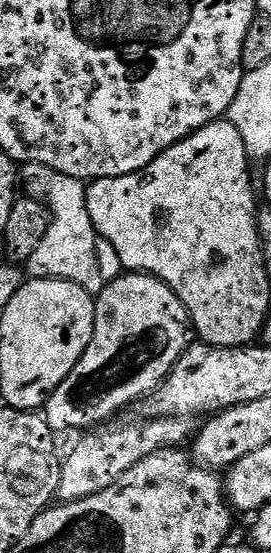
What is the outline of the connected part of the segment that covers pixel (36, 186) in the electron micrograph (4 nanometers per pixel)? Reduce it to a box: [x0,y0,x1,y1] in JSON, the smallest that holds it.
[18,164,107,297]

